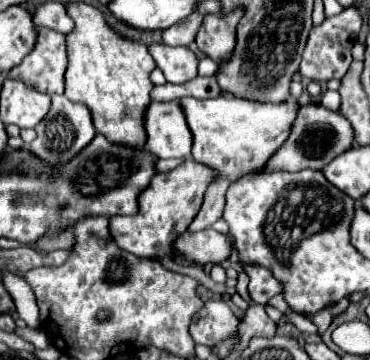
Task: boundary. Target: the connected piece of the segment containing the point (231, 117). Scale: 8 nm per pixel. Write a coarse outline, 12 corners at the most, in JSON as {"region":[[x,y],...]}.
{"region":[[297,101],[179,103],[193,159],[217,173],[191,231],[221,219],[227,187],[263,171]]}

